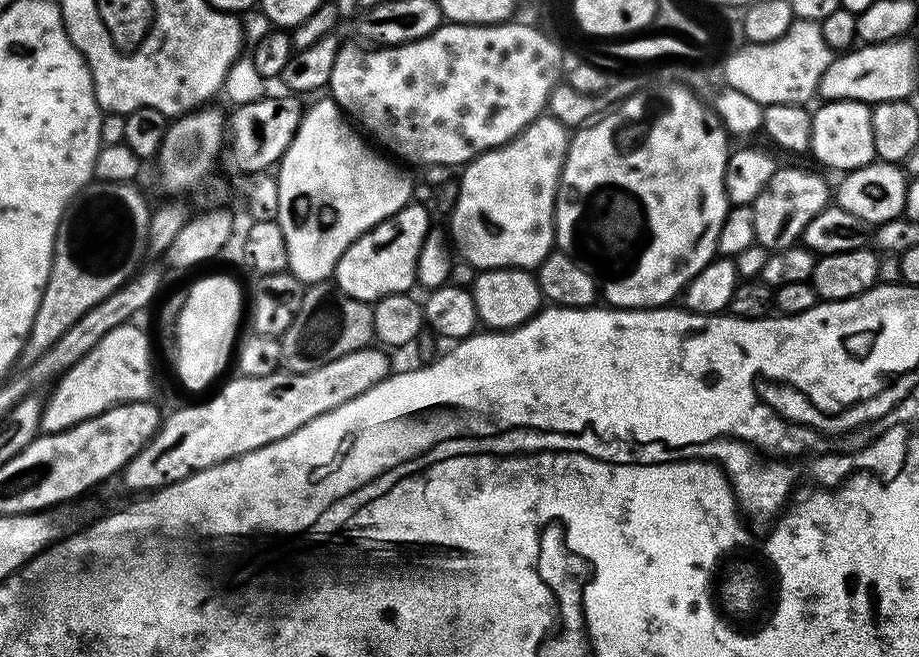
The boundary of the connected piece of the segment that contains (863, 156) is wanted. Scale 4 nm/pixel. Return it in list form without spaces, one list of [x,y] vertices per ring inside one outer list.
[[[829,100],[811,113],[812,133],[810,152],[820,164],[833,168],[836,174],[852,172],[873,163],[877,159],[874,150],[874,126],[872,108],[857,100]]]

